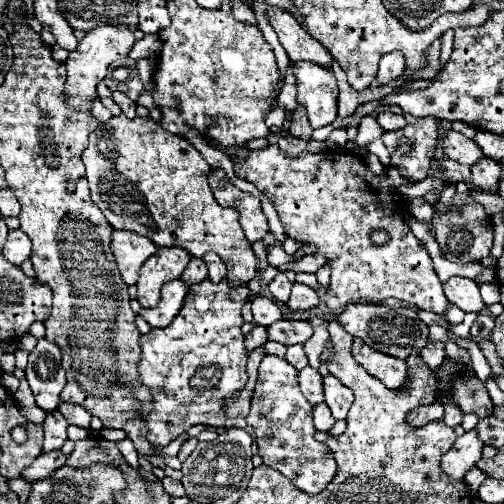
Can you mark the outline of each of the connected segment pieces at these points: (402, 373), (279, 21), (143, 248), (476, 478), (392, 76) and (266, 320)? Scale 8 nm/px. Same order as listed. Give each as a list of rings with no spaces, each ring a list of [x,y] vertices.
[[[354,339],[354,357],[356,361],[376,379],[380,379],[388,389],[398,389],[404,385],[408,377],[408,365],[402,359],[392,355],[384,355],[372,347],[368,347],[362,339]]]
[[[270,7],[268,11],[268,21],[274,27],[282,47],[286,49],[290,63],[300,63],[300,61],[312,61],[320,63],[320,67],[332,67],[332,55],[322,47],[312,35],[306,33],[306,29],[300,27],[294,15],[280,7]]]
[[[114,231],[112,233],[112,253],[120,267],[120,275],[128,285],[136,285],[140,267],[144,261],[156,253],[156,243],[148,237],[136,235],[134,231]]]
[[[478,467],[470,469],[470,471],[466,473],[466,477],[464,477],[464,481],[466,481],[466,485],[470,487],[470,491],[472,491],[472,493],[476,493],[476,491],[478,491],[478,487],[482,485],[482,481],[486,481],[486,479],[488,479],[488,473],[480,471]]]
[[[384,55],[380,59],[380,69],[378,69],[376,83],[378,85],[388,85],[388,83],[396,81],[402,73],[404,73],[404,57],[402,55]]]
[[[264,295],[254,297],[254,301],[252,301],[252,313],[254,313],[254,321],[258,325],[264,325],[264,327],[268,327],[274,321],[280,321],[282,319],[280,305],[274,299],[264,297]]]

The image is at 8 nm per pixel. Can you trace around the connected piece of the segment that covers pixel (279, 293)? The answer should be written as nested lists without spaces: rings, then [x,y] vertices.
[[[278,273],[278,275],[274,277],[274,281],[272,281],[268,287],[270,287],[270,293],[272,293],[272,297],[274,297],[274,299],[278,299],[278,301],[282,301],[282,303],[286,303],[286,301],[288,301],[292,283],[288,281],[286,273]]]

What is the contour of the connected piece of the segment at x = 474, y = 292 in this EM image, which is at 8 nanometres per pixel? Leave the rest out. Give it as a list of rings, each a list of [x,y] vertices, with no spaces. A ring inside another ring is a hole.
[[[450,277],[444,285],[444,295],[446,299],[460,307],[462,311],[470,313],[470,311],[480,311],[484,307],[484,301],[480,299],[480,291],[478,291],[478,283],[466,277]]]

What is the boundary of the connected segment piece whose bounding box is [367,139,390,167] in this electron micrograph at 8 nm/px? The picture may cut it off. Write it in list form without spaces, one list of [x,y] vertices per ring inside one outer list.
[[[381,139],[371,142],[367,148],[368,152],[379,157],[383,166],[390,166],[390,154]]]

